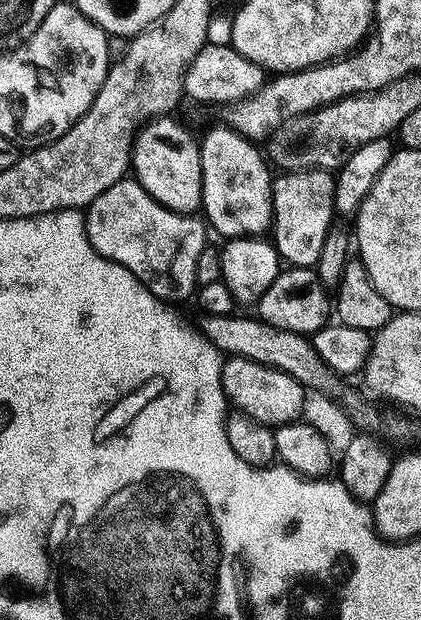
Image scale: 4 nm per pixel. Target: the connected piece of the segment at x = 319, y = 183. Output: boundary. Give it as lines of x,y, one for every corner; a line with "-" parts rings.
309,169
303,173
282,173
273,178
272,244
277,256
287,266
317,266
326,233
336,221
334,184
335,174
324,169

